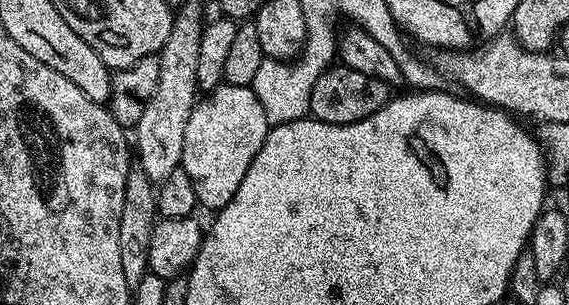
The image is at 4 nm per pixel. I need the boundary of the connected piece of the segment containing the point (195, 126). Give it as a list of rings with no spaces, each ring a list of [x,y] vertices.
[[[220,84],[217,89],[204,93],[196,101],[193,112],[189,116],[189,125],[185,128],[185,148],[181,168],[193,180],[193,192],[197,192],[197,200],[202,209],[218,212],[233,200],[237,187],[245,172],[249,172],[249,164],[253,164],[253,156],[261,152],[261,144],[265,144],[269,123],[265,116],[265,108],[261,108],[261,100],[257,100],[255,91],[250,86],[229,86]]]

